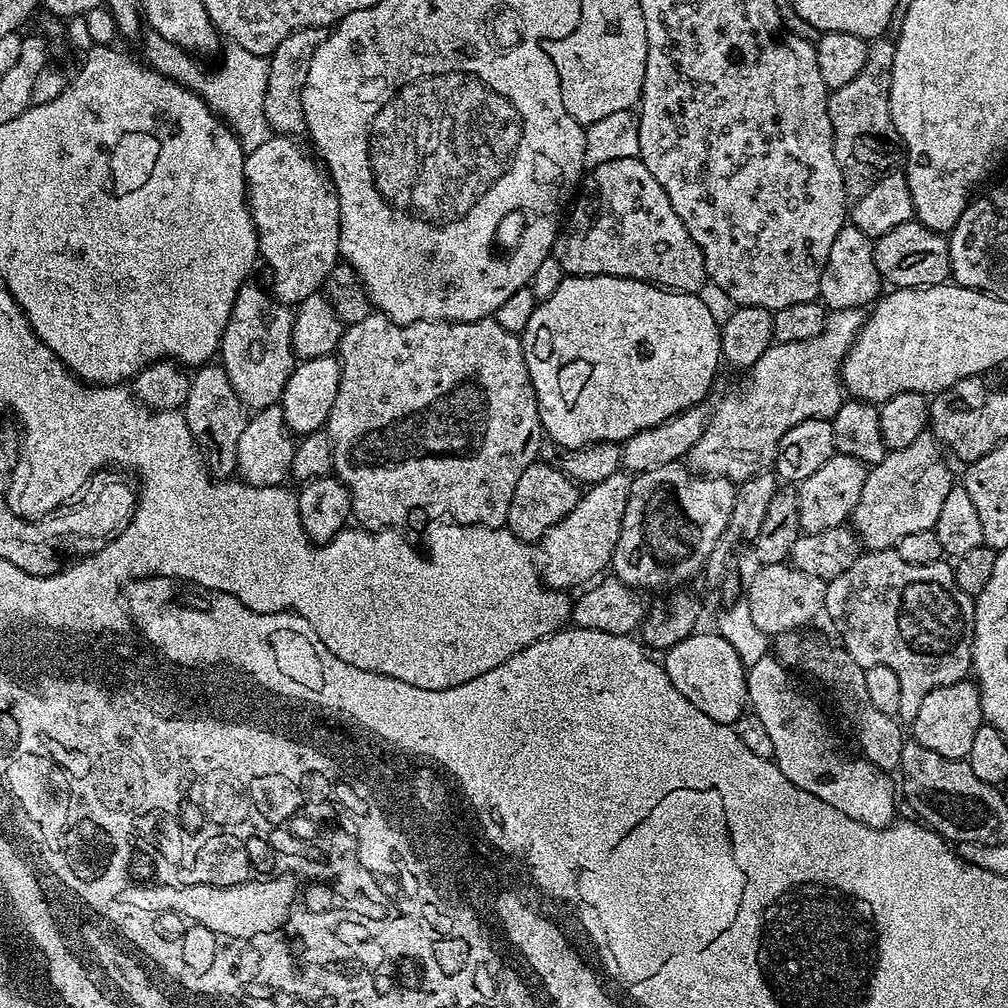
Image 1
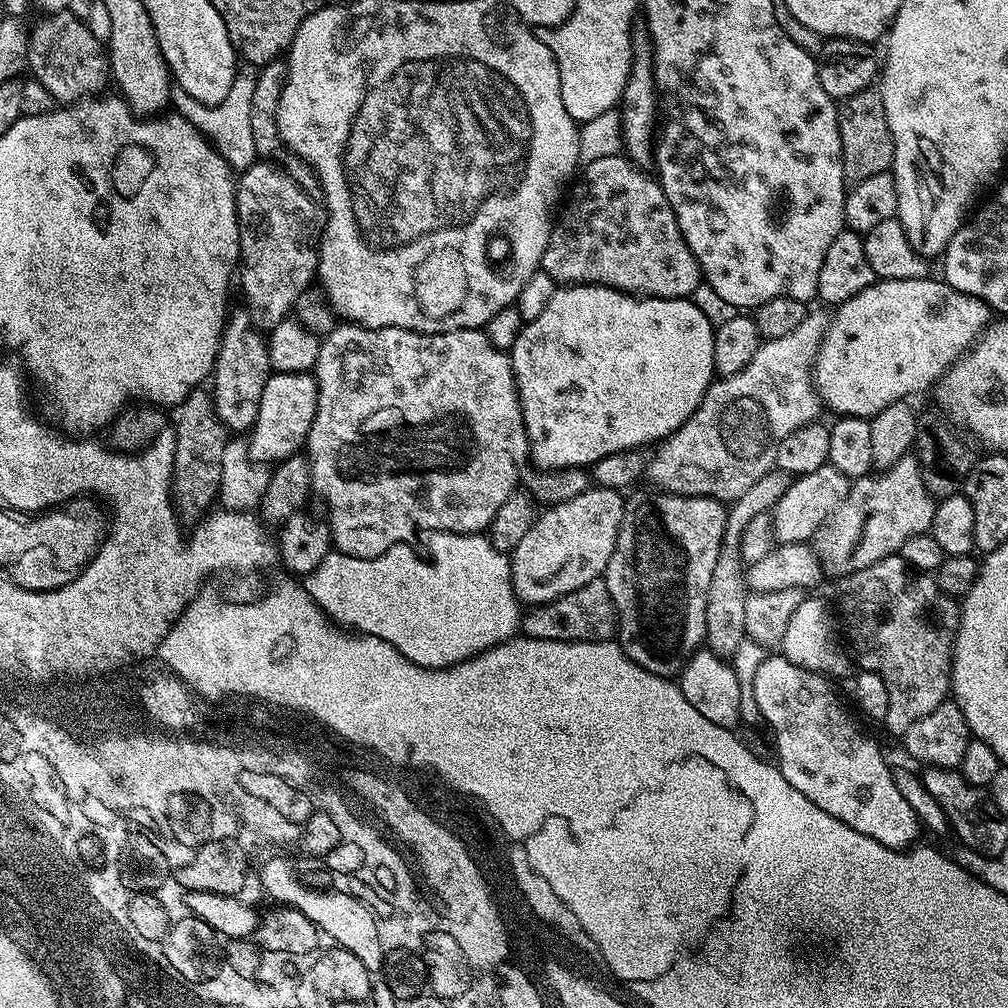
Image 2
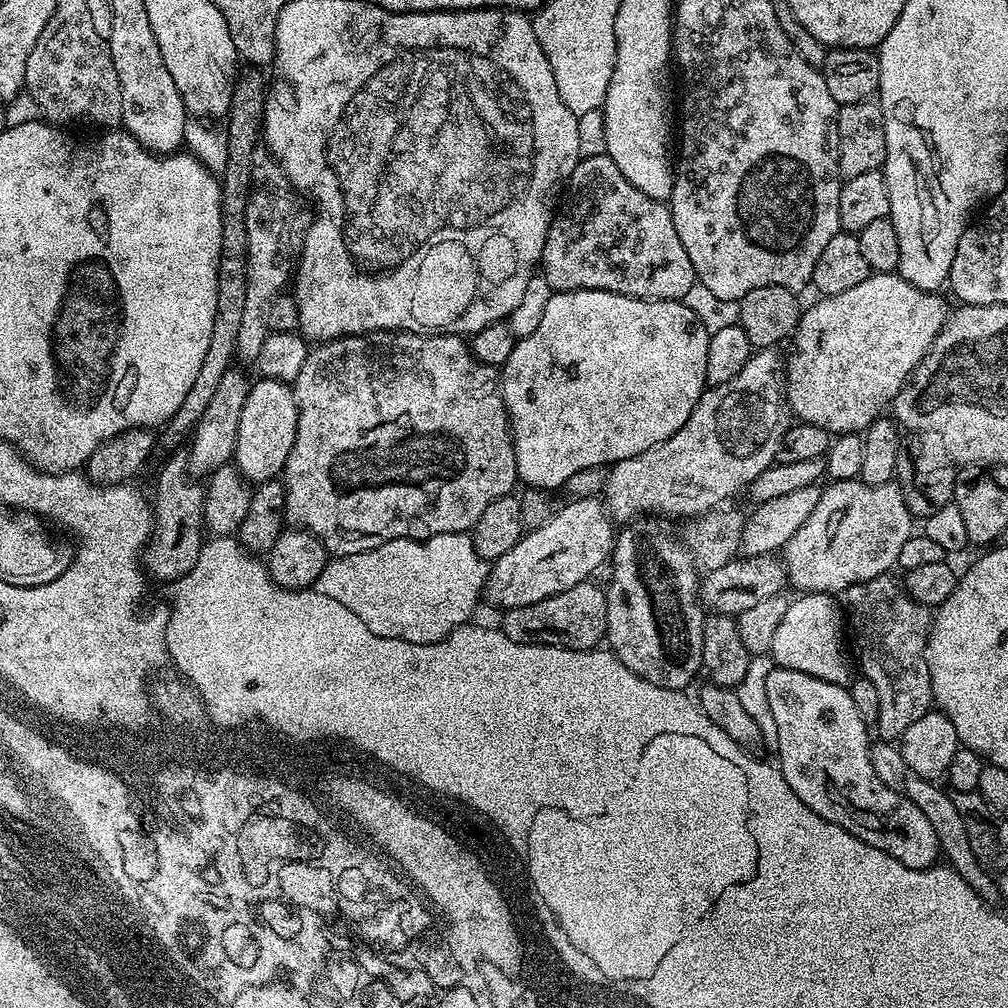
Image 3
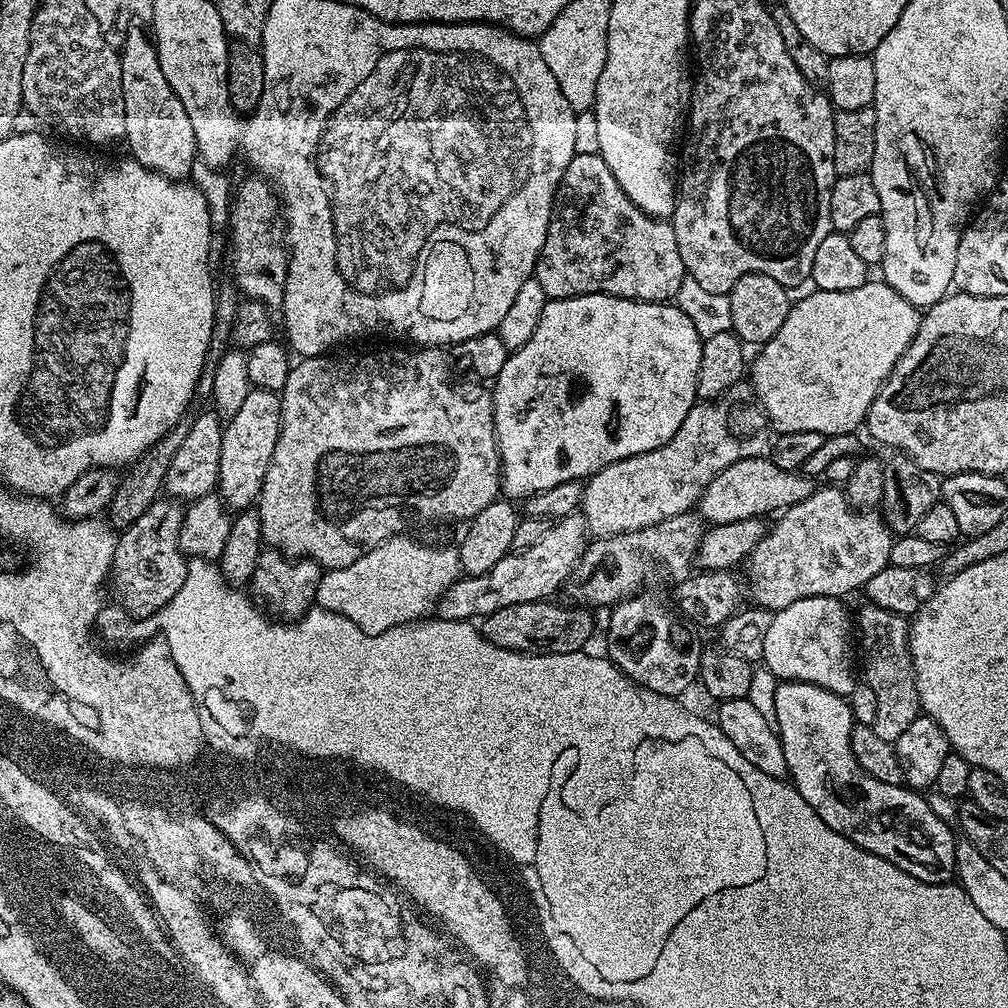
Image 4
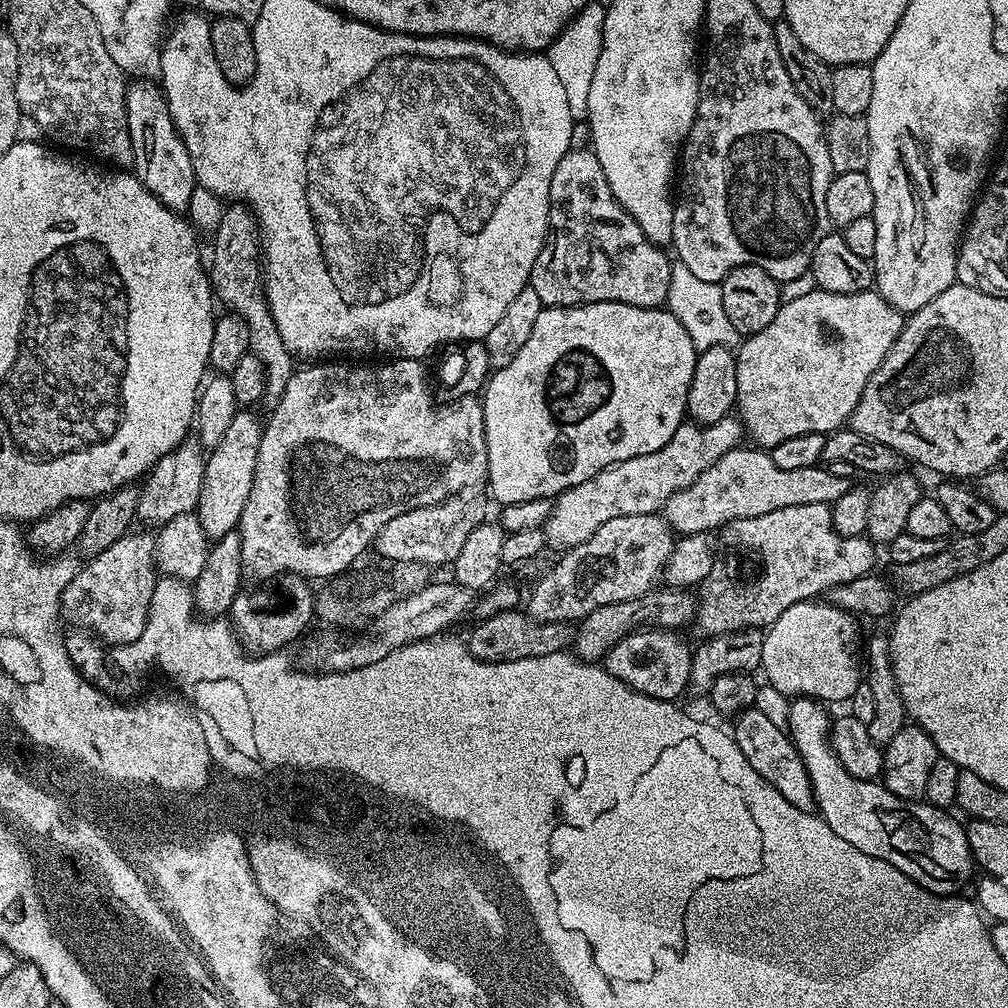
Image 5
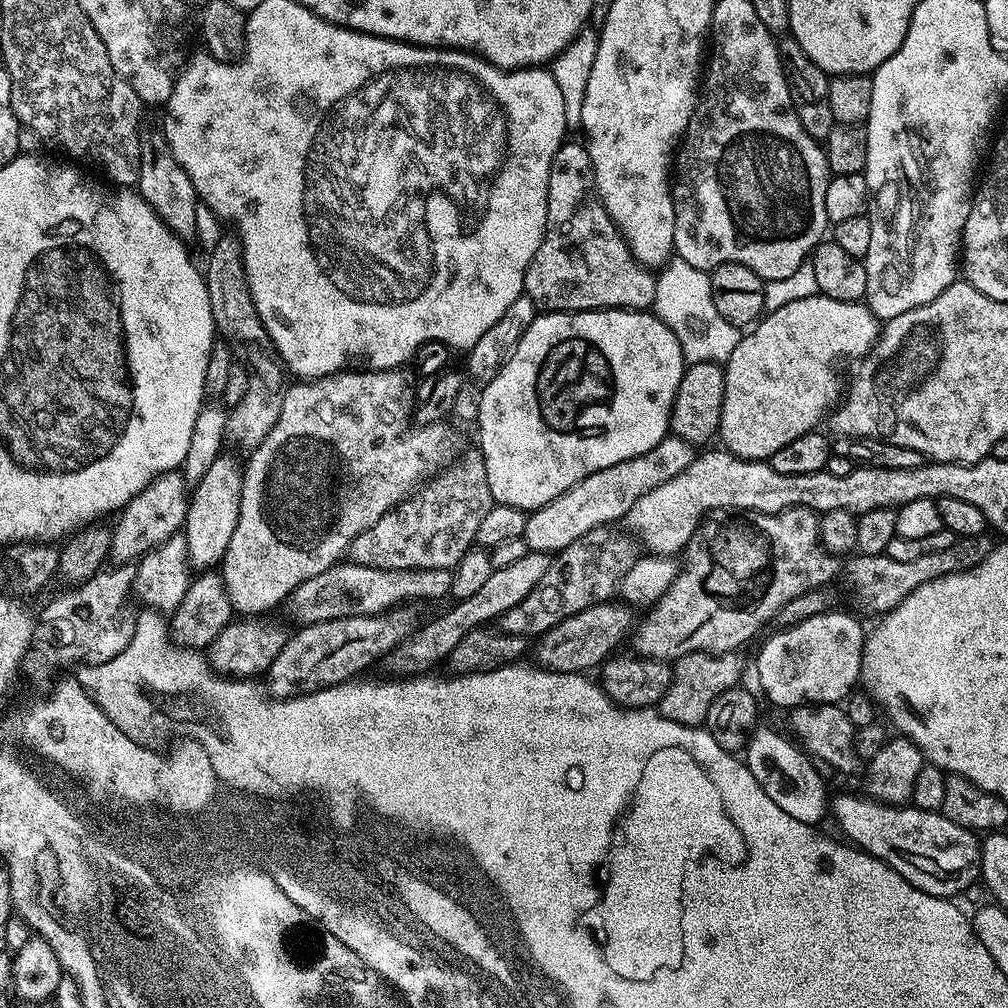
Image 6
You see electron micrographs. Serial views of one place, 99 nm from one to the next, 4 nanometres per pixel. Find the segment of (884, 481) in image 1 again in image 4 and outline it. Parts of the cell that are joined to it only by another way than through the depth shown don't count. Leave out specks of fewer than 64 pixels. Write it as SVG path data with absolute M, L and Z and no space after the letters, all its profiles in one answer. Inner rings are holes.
M825 486L826 488L817 487L813 491L810 498L806 498L802 502L798 502L794 506L783 509L775 517L776 525L770 530L772 538L776 540L784 540L784 554L788 554L788 548L790 548L790 568L784 568L782 566L774 566L772 564L772 556L768 556L768 560L764 556L758 556L758 560L750 560L748 567L748 576L752 579L752 596L757 605L762 608L767 608L769 612L775 614L781 612L786 606L790 606L794 602L798 602L802 598L814 598L815 596L835 596L837 598L844 598L847 592L863 589L866 582L870 582L870 578L874 578L874 574L878 574L878 570L887 568L889 565L888 559L890 558L890 550L892 549L892 542L894 539L894 533L884 525L884 517L879 511L876 510L857 510L848 503L848 497L839 487Z

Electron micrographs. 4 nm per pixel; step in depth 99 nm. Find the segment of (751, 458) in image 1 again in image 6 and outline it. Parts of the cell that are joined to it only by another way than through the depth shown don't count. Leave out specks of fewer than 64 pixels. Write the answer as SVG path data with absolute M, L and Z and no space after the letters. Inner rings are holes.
M669 434L662 442L658 442L658 446L654 446L654 450L638 458L606 466L606 470L598 470L582 478L582 482L578 482L570 490L558 494L554 502L546 502L546 506L527 513L528 521L523 537L529 552L559 554L566 546L570 546L570 542L582 538L582 534L595 528L615 525L615 520L623 521L630 506L634 506L634 502L638 502L642 494L682 474L693 459L693 445Z

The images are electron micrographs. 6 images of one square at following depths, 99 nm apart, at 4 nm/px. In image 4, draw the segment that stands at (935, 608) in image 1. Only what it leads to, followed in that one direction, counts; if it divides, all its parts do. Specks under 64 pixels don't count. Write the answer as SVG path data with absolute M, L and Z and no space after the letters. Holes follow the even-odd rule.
M870 602L865 603L865 608L860 613L855 613L854 624L860 627L860 640L858 636L858 652L864 655L864 668L862 664L862 680L874 690L874 695L878 697L878 711L872 729L874 734L878 734L880 740L895 742L899 736L914 722L916 716L921 715L922 709L918 698L918 688L916 686L916 672L912 669L912 655L908 649L908 629L909 621L903 616L894 614L890 610L882 610L882 606L874 606Z

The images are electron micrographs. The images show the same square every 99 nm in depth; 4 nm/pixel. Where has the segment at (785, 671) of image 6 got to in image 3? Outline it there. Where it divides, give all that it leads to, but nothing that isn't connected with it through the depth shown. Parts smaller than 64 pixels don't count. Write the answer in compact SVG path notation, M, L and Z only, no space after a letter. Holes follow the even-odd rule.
M826 592L800 594L789 603L778 630L774 633L771 657L779 667L798 670L831 684L847 685L848 660L844 657L846 616L835 595ZM837 604L837 605L836 605Z

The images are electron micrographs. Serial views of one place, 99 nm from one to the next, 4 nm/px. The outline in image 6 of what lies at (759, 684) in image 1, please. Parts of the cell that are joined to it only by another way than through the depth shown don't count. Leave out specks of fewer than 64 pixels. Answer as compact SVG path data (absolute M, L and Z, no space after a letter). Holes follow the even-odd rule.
M840 796L837 800L835 797L830 804L831 815L836 815L841 830L849 836L845 837L853 845L889 864L895 872L902 874L902 878L906 878L906 882L931 896L947 897L952 894L948 892L964 892L975 880L977 883L980 876L980 840L977 833L950 822L950 818L946 818L941 811L927 812L911 806L881 804L878 800L860 796Z

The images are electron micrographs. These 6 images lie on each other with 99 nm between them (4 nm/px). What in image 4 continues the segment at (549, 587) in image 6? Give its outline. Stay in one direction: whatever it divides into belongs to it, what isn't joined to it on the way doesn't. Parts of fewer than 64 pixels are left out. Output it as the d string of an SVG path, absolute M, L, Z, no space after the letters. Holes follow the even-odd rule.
M690 511L649 528L593 539L564 581L563 595L568 595L565 597L576 606L589 610L607 609L643 589L640 587L647 580L654 579L659 572L672 572L673 581L676 582L686 580L693 571L696 551L705 531L705 521L695 511Z

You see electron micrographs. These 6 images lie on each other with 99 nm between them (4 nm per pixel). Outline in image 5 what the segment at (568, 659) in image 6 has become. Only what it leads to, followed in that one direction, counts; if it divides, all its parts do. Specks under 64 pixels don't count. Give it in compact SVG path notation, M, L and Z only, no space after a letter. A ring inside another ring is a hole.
M667 586L657 587L655 590L638 597L636 600L627 600L618 602L610 606L602 606L594 610L586 619L579 621L574 628L574 655L577 660L587 660L589 662L603 661L604 656L614 645L620 641L623 636L629 636L630 633L643 629L647 626L652 630L676 630L682 624L690 624L696 613L697 597L691 591L683 588L670 588Z

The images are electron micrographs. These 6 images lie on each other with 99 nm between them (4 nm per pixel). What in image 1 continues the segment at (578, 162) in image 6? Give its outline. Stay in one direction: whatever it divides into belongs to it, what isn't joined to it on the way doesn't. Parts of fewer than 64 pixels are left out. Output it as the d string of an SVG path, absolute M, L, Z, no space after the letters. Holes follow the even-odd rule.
M614 158L614 162L602 162L602 166L587 169L578 185L578 195L571 204L572 213L569 216L567 213L560 231L557 232L551 254L565 274L621 276L641 280L655 288L666 288L669 292L699 294L702 290L708 280L702 250L694 242L694 238L690 238L686 226L682 226L682 218L674 214L674 206L670 206L666 190L658 186L658 178L654 178L654 174L646 170L639 158Z

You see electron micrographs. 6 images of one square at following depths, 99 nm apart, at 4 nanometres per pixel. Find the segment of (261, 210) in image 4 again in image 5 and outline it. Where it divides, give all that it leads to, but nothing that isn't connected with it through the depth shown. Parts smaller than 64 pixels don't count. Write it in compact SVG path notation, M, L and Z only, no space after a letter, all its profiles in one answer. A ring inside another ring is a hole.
M232 202L225 207L218 234L211 237L212 264L210 260L210 283L217 301L225 304L227 311L240 316L249 328L248 351L258 358L264 367L266 386L263 403L274 406L286 390L294 371L294 357L282 342L278 326L274 326L274 314L270 314L268 299L264 293L264 269L262 267L262 241L260 226L251 208L243 202Z

